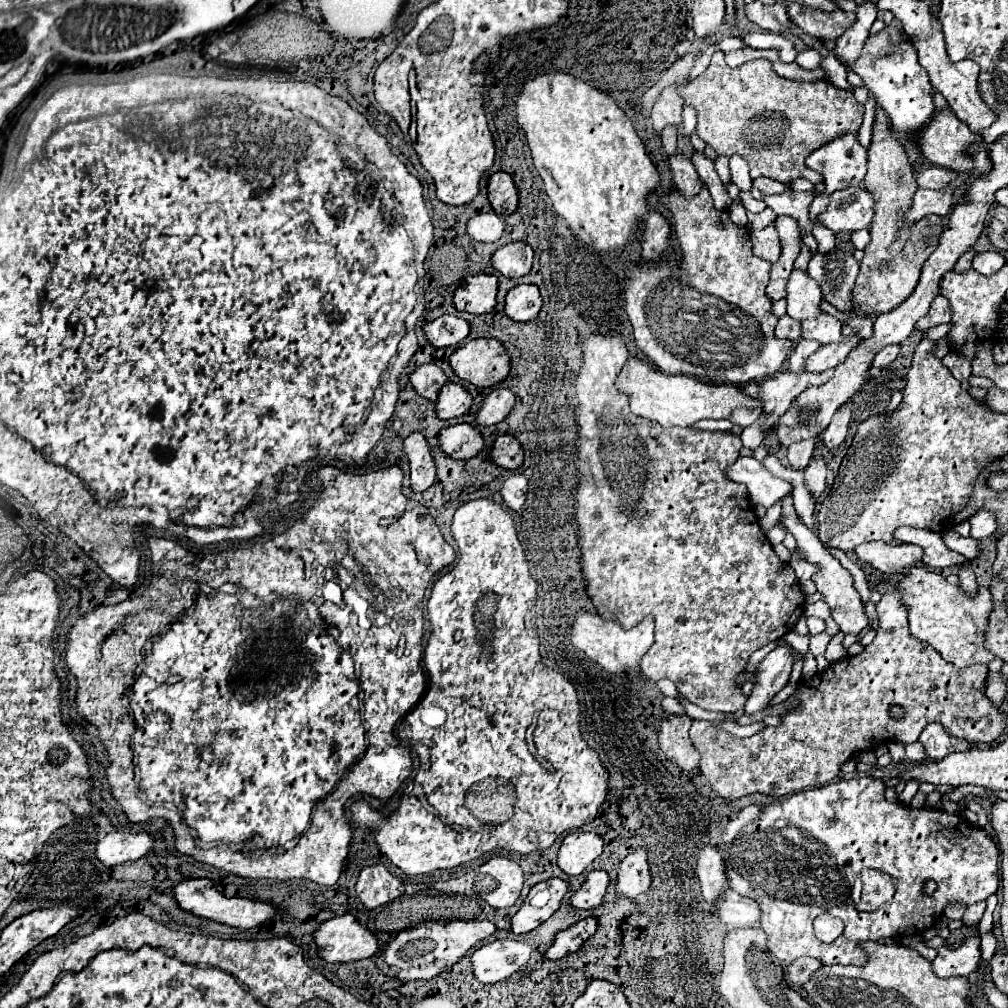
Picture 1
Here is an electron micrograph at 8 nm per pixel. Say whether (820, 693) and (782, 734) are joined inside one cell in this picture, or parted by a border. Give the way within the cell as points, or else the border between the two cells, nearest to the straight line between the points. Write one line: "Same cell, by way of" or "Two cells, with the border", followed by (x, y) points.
Same cell, by way of (800, 719)

